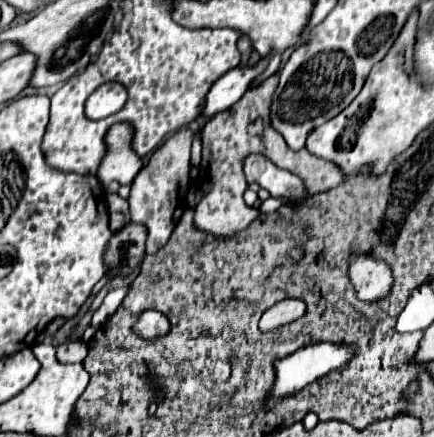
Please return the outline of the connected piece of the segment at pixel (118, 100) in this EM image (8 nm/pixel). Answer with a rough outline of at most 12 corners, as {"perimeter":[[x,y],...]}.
{"perimeter":[[106,82],[88,98],[86,110],[100,120],[126,102],[124,86]]}

